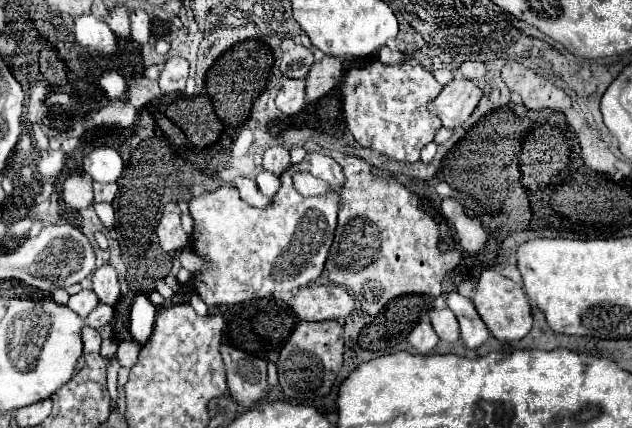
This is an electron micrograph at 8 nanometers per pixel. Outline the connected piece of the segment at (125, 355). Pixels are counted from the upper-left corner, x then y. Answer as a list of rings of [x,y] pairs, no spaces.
[[[122,341],[119,343],[115,359],[119,361],[121,366],[130,370],[136,363],[141,349],[142,345],[136,341]]]

